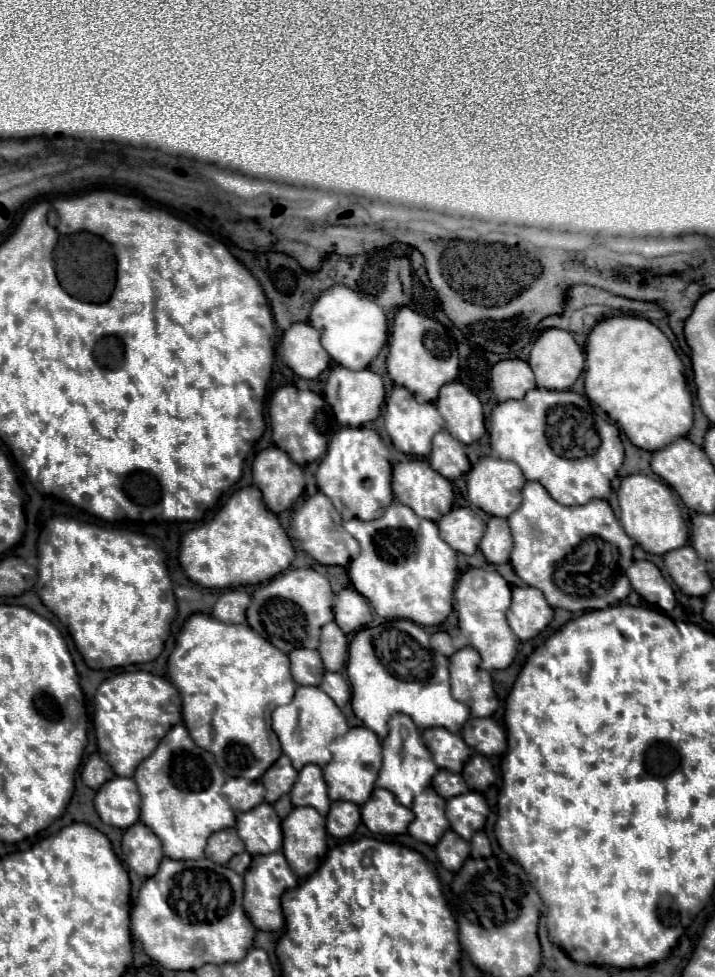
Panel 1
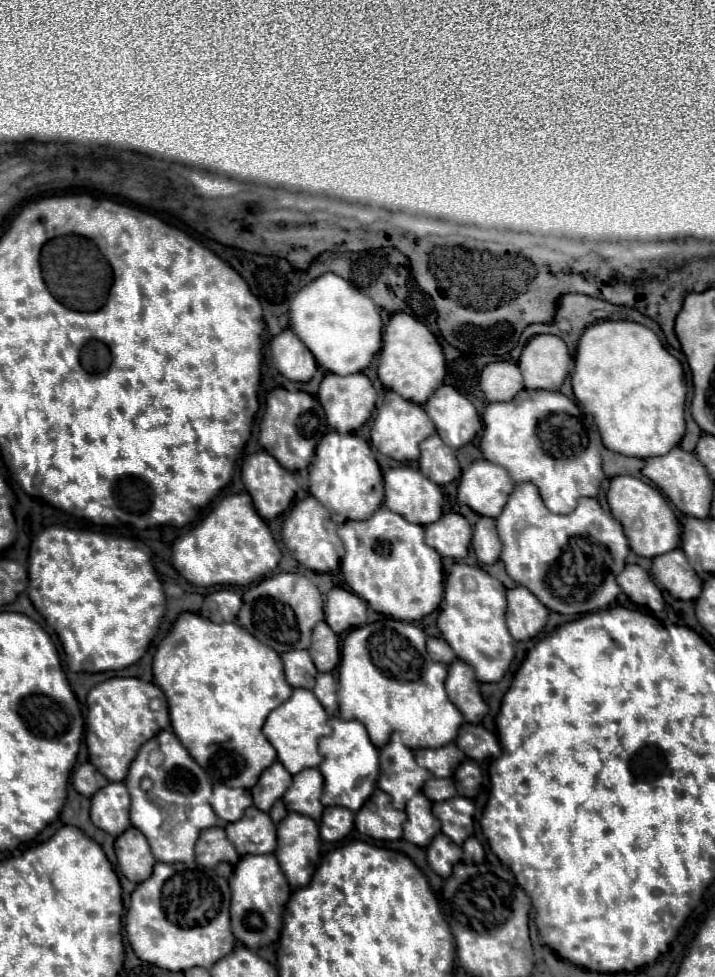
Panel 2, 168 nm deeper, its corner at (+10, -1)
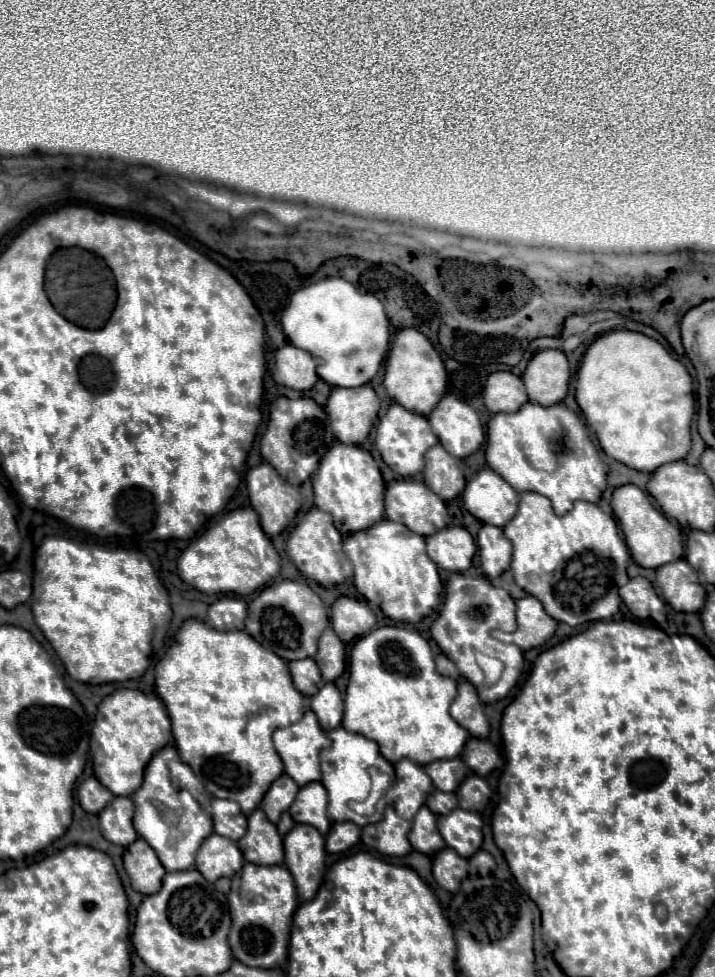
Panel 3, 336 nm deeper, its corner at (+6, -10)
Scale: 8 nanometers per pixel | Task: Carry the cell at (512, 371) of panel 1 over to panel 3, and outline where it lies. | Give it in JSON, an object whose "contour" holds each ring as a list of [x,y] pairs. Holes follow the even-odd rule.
{"contour":[[[493,372],[487,376],[483,402],[489,412],[515,412],[527,402],[523,380],[511,372]]]}

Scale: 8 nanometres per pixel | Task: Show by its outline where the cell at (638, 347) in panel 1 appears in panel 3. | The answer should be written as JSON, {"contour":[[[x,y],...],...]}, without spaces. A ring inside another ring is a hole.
{"contour":[[[613,330],[593,340],[577,372],[575,398],[585,414],[587,424],[597,434],[603,452],[629,468],[655,472],[667,462],[683,460],[691,450],[689,426],[695,412],[693,380],[679,360],[675,360],[657,340],[645,334],[631,330]]]}

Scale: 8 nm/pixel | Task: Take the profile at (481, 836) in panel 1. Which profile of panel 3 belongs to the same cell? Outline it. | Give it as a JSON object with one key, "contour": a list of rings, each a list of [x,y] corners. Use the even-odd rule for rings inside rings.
{"contour":[[[479,850],[477,854],[473,854],[469,858],[469,870],[471,874],[477,874],[477,876],[487,876],[493,872],[493,856],[487,854],[485,850]]]}

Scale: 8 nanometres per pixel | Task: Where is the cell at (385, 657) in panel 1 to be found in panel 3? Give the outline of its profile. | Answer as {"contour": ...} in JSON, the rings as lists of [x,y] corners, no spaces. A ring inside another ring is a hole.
{"contour":[[[383,626],[359,638],[351,648],[343,728],[375,740],[379,744],[381,754],[391,764],[395,764],[401,758],[409,758],[411,762],[421,766],[443,758],[457,758],[469,738],[469,732],[463,726],[459,726],[449,714],[449,706],[455,694],[457,694],[457,682],[453,678],[437,674],[431,646],[419,632],[409,628]]]}

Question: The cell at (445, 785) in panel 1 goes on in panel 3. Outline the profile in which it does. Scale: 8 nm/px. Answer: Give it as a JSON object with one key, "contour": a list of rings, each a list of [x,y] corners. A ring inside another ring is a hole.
{"contour":[[[435,790],[429,798],[427,798],[427,806],[431,812],[435,814],[449,814],[453,808],[457,808],[457,796],[455,792],[447,794],[441,790]]]}

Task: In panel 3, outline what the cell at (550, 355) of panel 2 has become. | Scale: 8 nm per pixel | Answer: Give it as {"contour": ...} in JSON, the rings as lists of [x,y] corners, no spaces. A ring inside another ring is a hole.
{"contour":[[[539,350],[523,372],[529,400],[541,406],[561,402],[569,388],[569,376],[569,360],[563,350]]]}

